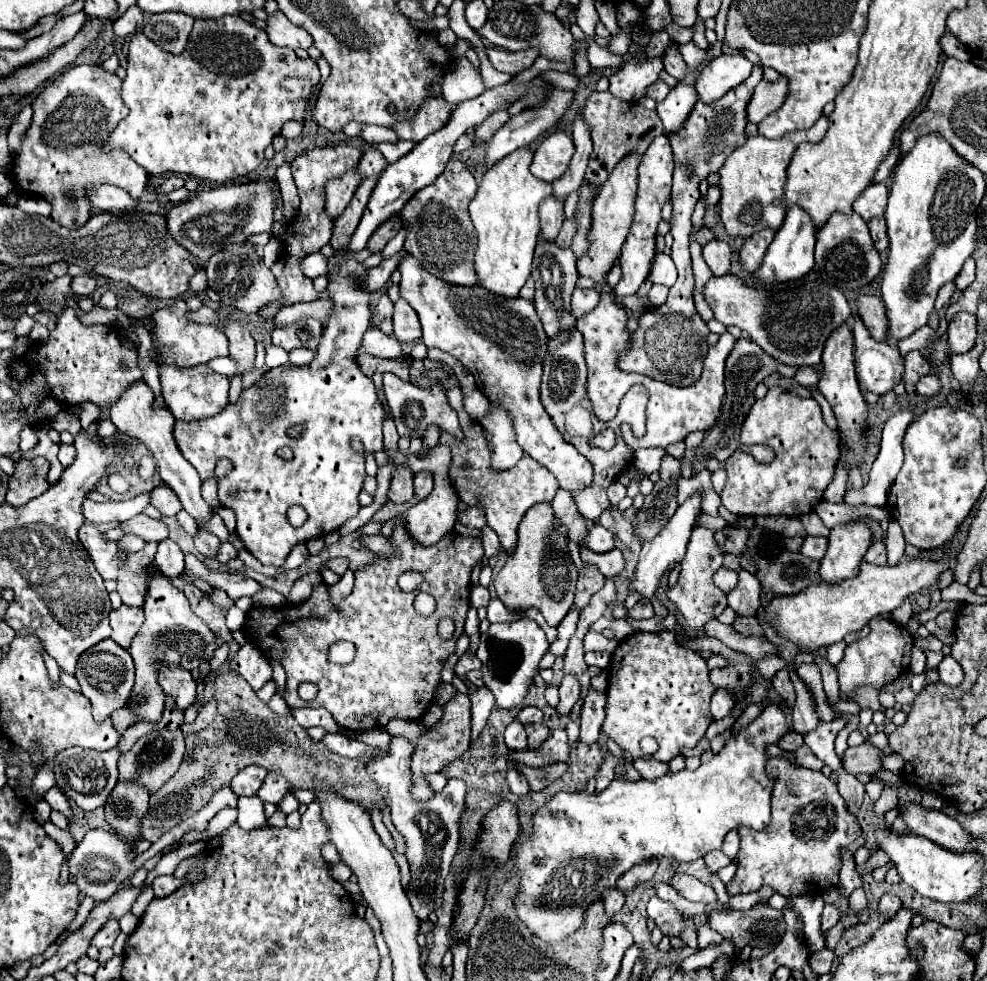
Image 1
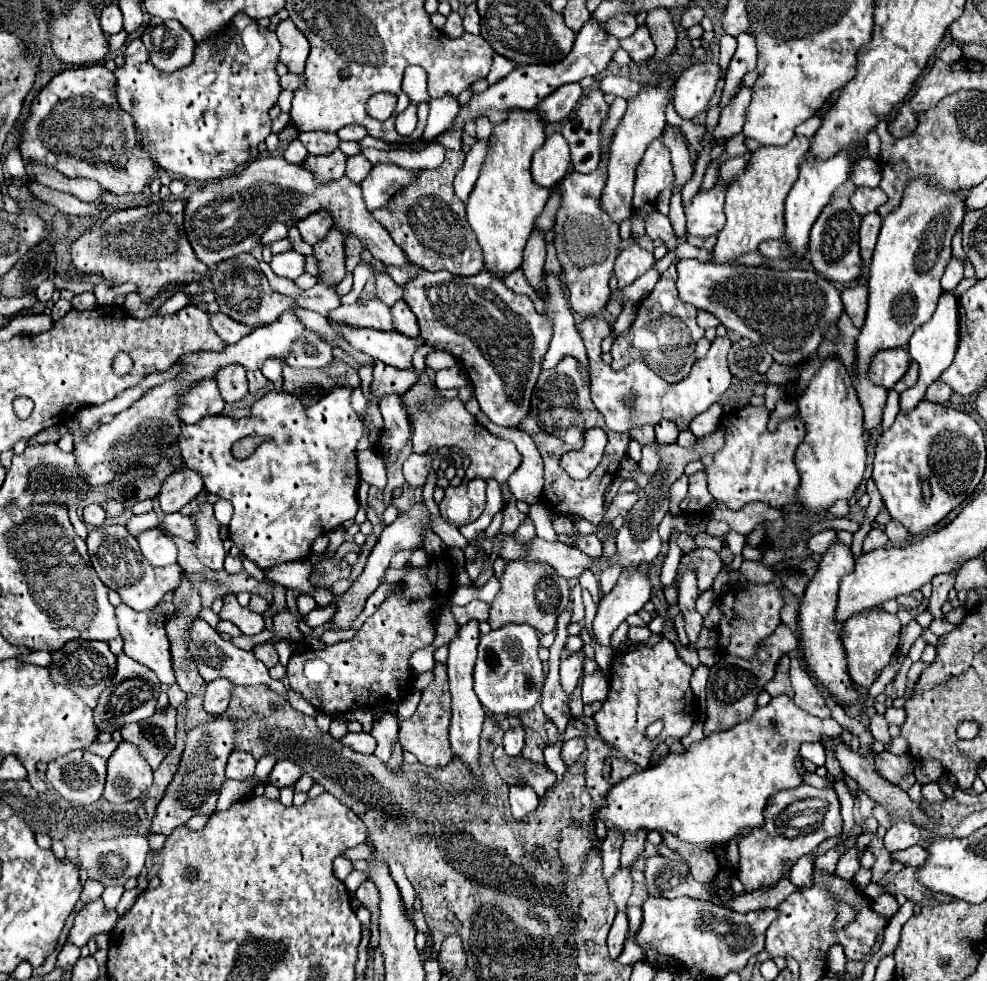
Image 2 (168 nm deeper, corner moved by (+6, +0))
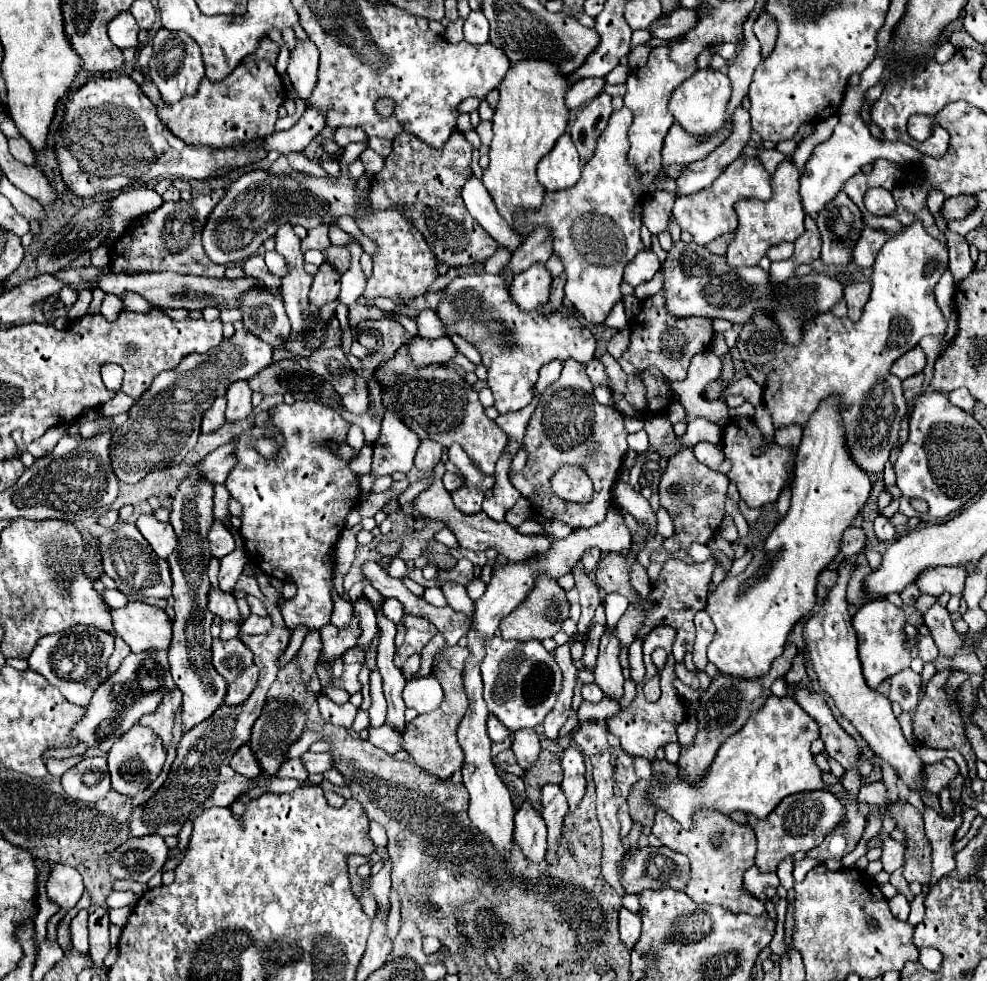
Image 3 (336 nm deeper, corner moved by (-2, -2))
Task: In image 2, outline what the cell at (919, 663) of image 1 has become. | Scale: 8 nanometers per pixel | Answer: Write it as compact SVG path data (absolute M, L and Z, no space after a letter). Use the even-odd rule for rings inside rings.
M905 658L905 662L903 662L901 670L897 672L895 680L893 680L891 684L887 684L887 688L885 688L885 694L887 694L889 698L901 698L901 696L905 694L905 688L907 688L907 672L909 672L909 668L911 668L911 660Z

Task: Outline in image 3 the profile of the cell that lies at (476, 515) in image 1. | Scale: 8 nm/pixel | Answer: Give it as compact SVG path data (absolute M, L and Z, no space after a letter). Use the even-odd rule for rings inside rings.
M453 444L449 448L449 460L455 466L459 466L461 474L465 476L465 484L461 488L457 488L455 492L451 492L451 498L453 498L455 508L461 510L463 514L477 514L481 510L483 500L485 500L485 492L489 488L493 488L495 478L481 474L473 466L473 462L465 454L465 450L461 446L457 446L457 444Z

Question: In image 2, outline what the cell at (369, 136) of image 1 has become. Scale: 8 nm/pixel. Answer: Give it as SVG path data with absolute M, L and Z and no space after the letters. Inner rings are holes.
M353 124L353 126L341 128L341 132L337 132L337 136L339 136L339 140L353 140L353 142L359 142L359 140L363 140L363 138L367 136L367 130L361 128L361 126L357 126L357 124Z

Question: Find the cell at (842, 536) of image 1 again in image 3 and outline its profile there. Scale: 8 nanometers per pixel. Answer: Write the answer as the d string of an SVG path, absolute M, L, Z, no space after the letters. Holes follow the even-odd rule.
M851 562L839 564L839 568L837 568L839 578L837 578L835 586L827 592L825 604L821 606L821 610L815 610L813 616L807 620L805 630L803 630L807 652L809 652L809 658L811 658L811 664L817 674L821 690L833 698L839 712L857 728L857 732L871 746L871 750L875 754L879 754L883 758L883 762L891 764L899 772L899 778L903 780L903 784L907 784L909 788L919 788L923 762L917 758L915 748L905 740L901 726L891 710L889 698L877 690L871 690L865 684L865 678L861 672L861 662L857 656L857 638L855 638L855 630L851 626L851 616L847 610L849 602L847 602L847 594L845 594L847 582L849 582L853 570L855 570L855 566Z

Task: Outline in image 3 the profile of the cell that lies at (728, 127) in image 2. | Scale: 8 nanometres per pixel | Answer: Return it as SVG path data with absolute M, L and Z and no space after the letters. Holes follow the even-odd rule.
M675 122L667 136L665 136L665 144L663 144L663 164L691 164L697 162L701 158L705 158L707 154L711 154L719 144L723 144L733 132L733 122L727 122L721 130L717 130L717 134L707 134L707 136L693 136L685 130L681 130L681 126Z

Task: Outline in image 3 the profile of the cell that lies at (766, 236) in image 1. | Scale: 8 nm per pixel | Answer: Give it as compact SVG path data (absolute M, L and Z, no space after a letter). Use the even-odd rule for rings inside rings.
M777 244L767 250L767 256L771 260L787 260L793 256L793 244Z

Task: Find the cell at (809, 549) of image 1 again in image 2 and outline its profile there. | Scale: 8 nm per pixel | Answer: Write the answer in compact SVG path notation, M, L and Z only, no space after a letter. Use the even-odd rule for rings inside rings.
M823 530L823 532L817 532L815 536L811 536L809 548L817 554L825 554L833 542L837 542L837 530Z

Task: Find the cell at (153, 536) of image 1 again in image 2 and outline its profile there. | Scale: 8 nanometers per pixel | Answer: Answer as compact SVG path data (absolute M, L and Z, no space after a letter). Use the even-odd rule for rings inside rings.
M179 512L177 514L167 514L163 524L173 536L181 536L181 538L185 538L189 542L195 542L195 538L197 538L197 532L195 532L191 516L181 516Z

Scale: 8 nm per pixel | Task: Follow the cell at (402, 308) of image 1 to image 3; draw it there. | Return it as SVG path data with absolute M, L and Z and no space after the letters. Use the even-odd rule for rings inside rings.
M419 310L415 314L415 322L417 322L417 328L419 328L419 336L423 338L441 338L445 336L445 328L441 326L441 320L437 318L435 310Z

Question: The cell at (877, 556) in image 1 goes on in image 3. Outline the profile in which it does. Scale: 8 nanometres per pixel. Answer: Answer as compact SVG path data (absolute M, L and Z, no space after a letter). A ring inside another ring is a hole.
M879 514L873 524L875 524L875 536L879 538L879 542L891 542L895 538L895 528L889 524L885 516Z

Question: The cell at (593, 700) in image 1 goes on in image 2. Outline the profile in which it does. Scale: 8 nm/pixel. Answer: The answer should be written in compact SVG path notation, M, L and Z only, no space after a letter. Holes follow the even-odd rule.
M567 740L567 742L563 742L563 746L561 746L561 758L563 758L563 762L565 762L565 766L569 768L577 758L579 758L579 754L585 750L585 740Z

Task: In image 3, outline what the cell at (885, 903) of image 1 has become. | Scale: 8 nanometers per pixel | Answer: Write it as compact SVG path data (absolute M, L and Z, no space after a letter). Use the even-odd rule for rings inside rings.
M897 894L895 898L891 898L889 900L889 908L891 908L891 912L893 912L893 916L895 918L899 918L899 920L907 920L907 916L909 916L909 902L907 902L907 898L903 896L903 894Z

